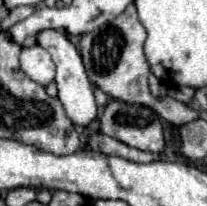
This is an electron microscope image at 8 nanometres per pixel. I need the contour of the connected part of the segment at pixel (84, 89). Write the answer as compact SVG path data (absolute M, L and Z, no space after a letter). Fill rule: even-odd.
M44 30L40 32L38 36L38 44L42 48L46 48L56 64L56 84L58 84L58 100L62 102L68 118L72 120L72 124L76 126L90 126L96 116L98 116L98 106L94 102L94 92L92 92L92 84L84 72L84 66L82 66L82 58L80 58L80 52L76 50L76 46L70 42L68 34L66 32L60 32L60 30Z

